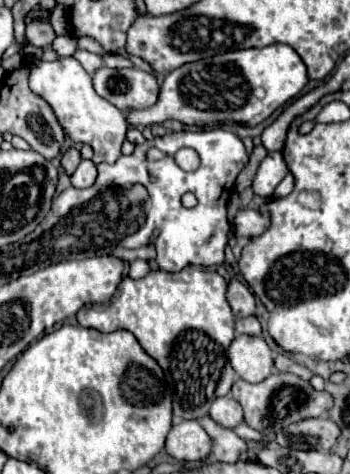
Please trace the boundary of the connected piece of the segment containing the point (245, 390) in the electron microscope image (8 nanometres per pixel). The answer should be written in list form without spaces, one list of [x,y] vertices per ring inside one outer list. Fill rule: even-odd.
[[[272,373],[270,377],[266,377],[264,381],[256,383],[256,385],[252,385],[244,379],[238,379],[232,385],[230,395],[236,397],[236,401],[242,405],[244,421],[250,427],[254,427],[256,431],[260,431],[262,435],[278,431],[278,429],[288,427],[290,423],[296,423],[302,419],[322,417],[334,405],[334,399],[328,391],[316,391],[310,385],[310,381],[306,381],[294,373]]]

